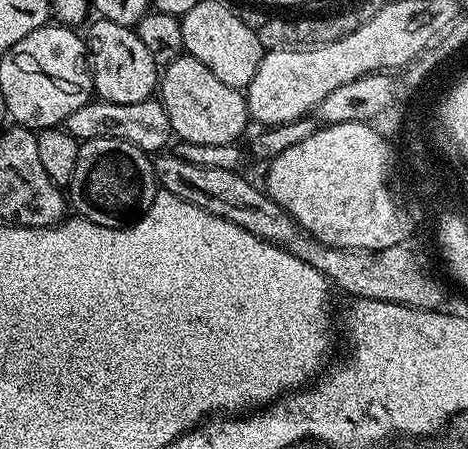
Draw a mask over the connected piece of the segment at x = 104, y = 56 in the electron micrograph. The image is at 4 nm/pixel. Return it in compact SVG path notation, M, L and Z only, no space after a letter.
M103 18L94 20L87 25L86 43L95 95L106 102L123 104L149 99L158 88L158 65L154 58L150 58L150 50L142 46L142 38L138 38L135 30L127 24L110 22Z

